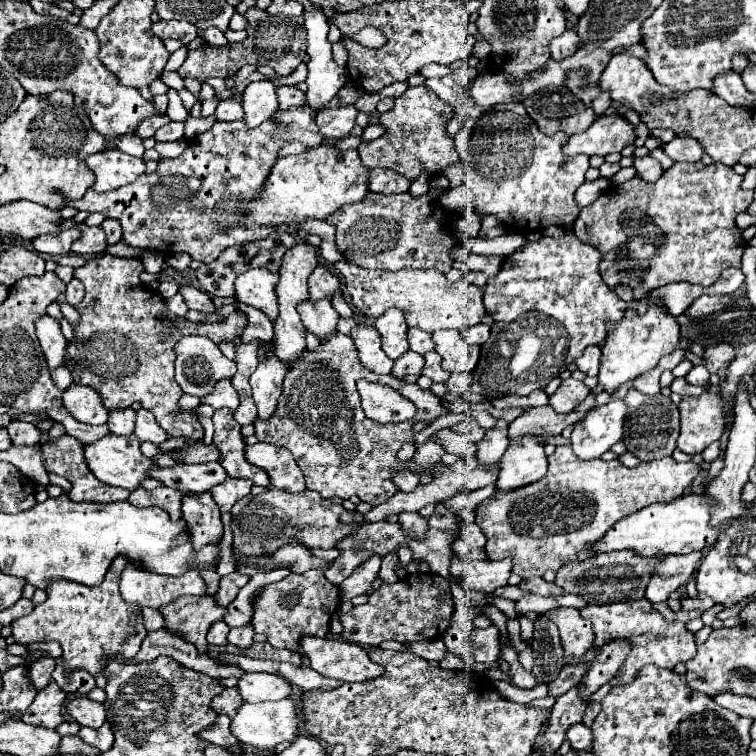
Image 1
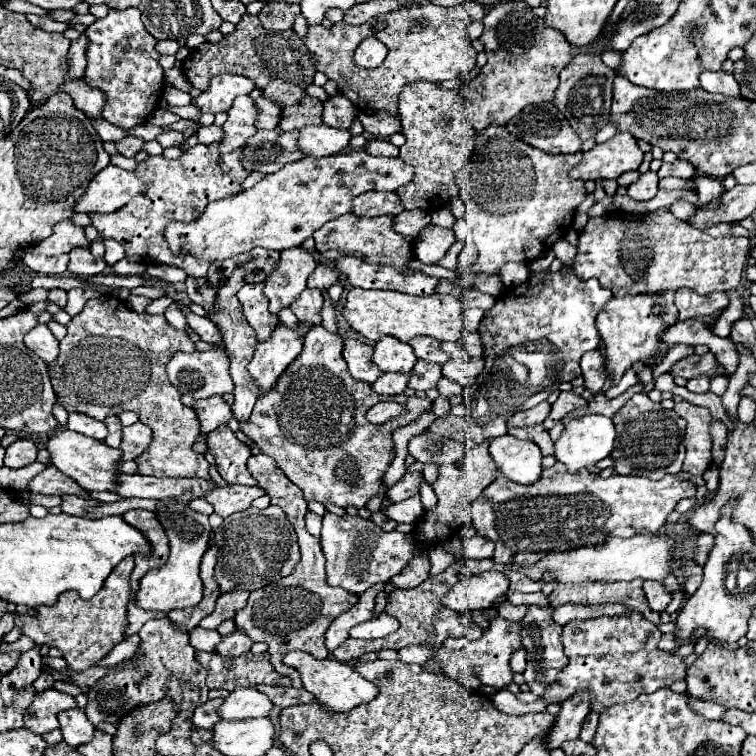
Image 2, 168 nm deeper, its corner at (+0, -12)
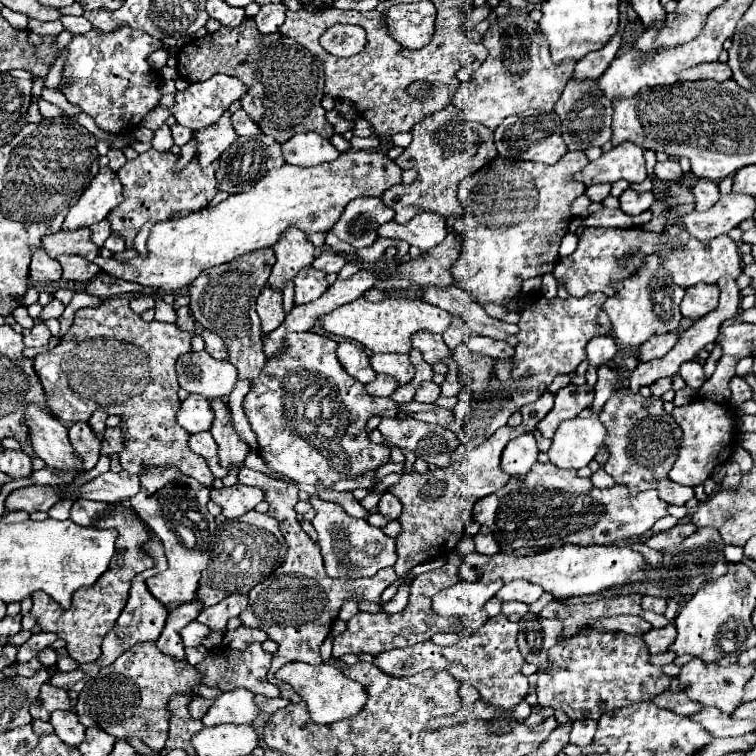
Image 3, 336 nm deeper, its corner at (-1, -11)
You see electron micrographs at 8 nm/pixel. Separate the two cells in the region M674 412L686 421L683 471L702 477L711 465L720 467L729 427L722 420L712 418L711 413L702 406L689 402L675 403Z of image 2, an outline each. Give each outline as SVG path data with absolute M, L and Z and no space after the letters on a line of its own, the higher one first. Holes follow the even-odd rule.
M685 401L675 403L674 412L686 421L683 471L695 477L702 477L703 472L713 465L710 433L712 415L702 406Z
M712 418L710 423L710 433L712 437L712 463L720 467L722 457L724 457L723 445L726 444L726 436L729 427L725 426L722 420Z

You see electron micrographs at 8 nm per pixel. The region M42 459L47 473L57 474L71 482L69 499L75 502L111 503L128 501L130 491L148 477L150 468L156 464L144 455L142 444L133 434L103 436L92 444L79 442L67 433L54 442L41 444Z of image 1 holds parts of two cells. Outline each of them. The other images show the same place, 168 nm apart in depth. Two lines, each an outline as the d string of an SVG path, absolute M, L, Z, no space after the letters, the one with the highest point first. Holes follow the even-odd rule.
M67 433L54 442L49 441L47 444L41 444L42 459L47 473L57 474L71 482L72 490L68 492L69 499L75 502L98 502L111 503L128 501L130 491L125 488L109 486L109 484L100 483L94 474L89 471L85 462L84 444L79 442L73 436Z
M109 433L100 440L95 440L92 444L84 445L84 456L89 471L100 483L125 488L126 491L138 488L139 484L148 477L149 469L156 467L152 458L144 455L142 444L133 434L124 436Z

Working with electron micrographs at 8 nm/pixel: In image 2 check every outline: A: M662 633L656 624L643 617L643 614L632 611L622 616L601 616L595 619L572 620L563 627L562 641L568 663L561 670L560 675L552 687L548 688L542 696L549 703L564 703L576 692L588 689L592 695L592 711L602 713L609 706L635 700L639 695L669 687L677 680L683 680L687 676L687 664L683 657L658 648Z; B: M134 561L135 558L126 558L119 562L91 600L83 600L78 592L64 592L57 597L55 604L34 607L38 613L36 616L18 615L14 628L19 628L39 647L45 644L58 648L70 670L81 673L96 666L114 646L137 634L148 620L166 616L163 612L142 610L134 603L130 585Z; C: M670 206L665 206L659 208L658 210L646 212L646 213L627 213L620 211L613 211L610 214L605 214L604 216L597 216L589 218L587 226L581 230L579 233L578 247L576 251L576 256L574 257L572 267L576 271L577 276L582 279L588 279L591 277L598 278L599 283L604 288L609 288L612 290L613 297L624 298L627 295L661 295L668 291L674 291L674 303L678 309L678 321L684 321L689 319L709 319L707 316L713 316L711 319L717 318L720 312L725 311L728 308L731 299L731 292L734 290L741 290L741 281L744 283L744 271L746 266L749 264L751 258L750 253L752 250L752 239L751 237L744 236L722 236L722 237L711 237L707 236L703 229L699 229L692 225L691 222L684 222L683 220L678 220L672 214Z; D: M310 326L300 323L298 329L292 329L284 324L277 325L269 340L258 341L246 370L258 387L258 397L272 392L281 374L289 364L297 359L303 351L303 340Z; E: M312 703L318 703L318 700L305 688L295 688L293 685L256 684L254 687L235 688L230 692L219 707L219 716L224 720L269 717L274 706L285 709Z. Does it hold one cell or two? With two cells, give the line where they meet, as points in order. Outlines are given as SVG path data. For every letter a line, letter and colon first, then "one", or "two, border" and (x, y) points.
A: one
B: two, border (132, 597), (127, 605), (128, 625), (126, 633), (128, 635)
C: two, border (674, 291), (681, 287), (687, 287), (703, 295), (718, 290), (730, 293)
D: one
E: two, border (253, 687), (262, 691), (274, 705)

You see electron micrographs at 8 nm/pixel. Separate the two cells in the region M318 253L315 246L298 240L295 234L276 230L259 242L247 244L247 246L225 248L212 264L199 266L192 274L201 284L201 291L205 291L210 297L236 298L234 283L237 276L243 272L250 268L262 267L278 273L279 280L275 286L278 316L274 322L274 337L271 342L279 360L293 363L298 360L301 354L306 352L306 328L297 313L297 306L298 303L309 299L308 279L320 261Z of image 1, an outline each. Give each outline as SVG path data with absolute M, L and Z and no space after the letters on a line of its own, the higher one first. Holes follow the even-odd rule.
M276 230L269 237L262 238L259 242L247 244L247 246L225 248L212 264L199 266L192 274L201 284L201 291L205 291L210 297L236 298L234 283L237 276L240 276L250 268L256 267L267 268L271 272L278 273L283 255L298 242L299 240L295 234Z
M299 240L298 244L295 244L295 246L285 252L279 267L279 280L275 286L278 316L274 322L274 337L271 342L274 345L277 358L285 363L297 361L299 356L306 352L306 328L297 313L297 306L298 303L309 299L308 279L320 261L318 253L318 249L315 246Z

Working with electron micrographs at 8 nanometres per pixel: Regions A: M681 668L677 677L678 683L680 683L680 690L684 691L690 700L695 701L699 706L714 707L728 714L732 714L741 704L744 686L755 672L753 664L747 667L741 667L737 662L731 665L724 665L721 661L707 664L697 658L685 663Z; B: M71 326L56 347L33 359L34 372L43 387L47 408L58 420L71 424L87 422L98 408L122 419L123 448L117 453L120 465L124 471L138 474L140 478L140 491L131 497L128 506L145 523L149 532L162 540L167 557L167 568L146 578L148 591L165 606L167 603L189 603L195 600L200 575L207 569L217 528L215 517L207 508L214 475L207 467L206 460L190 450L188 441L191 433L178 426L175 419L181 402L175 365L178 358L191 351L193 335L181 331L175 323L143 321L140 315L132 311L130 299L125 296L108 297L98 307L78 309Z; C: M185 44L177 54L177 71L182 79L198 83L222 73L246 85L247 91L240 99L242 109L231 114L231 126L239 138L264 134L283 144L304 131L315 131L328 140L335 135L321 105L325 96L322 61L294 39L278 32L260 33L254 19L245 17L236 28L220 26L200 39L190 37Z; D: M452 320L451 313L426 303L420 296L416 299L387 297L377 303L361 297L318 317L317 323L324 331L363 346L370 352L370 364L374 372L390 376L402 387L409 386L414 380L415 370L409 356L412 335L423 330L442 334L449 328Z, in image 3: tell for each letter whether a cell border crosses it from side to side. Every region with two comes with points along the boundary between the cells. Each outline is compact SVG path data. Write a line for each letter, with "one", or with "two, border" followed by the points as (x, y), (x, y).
A: one
B: two, border (138, 474), (146, 466), (172, 465), (205, 486), (210, 487)
C: two, border (242, 108), (252, 121), (261, 133)
D: two, border (370, 354), (376, 352), (408, 354)

